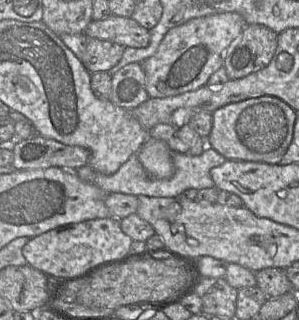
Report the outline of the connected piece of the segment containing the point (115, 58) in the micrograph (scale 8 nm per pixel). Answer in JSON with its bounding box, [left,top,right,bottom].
[82,38,125,74]

